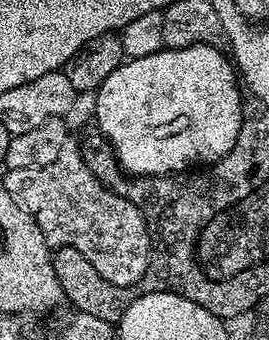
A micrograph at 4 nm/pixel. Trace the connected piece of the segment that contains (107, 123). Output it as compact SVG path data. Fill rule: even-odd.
M193 44L183 49L165 48L155 54L134 56L111 70L107 82L97 88L97 101L93 104L97 128L109 139L118 162L133 178L168 177L171 172L215 164L235 146L241 129L243 95L237 85L238 73L223 52L220 47Z

